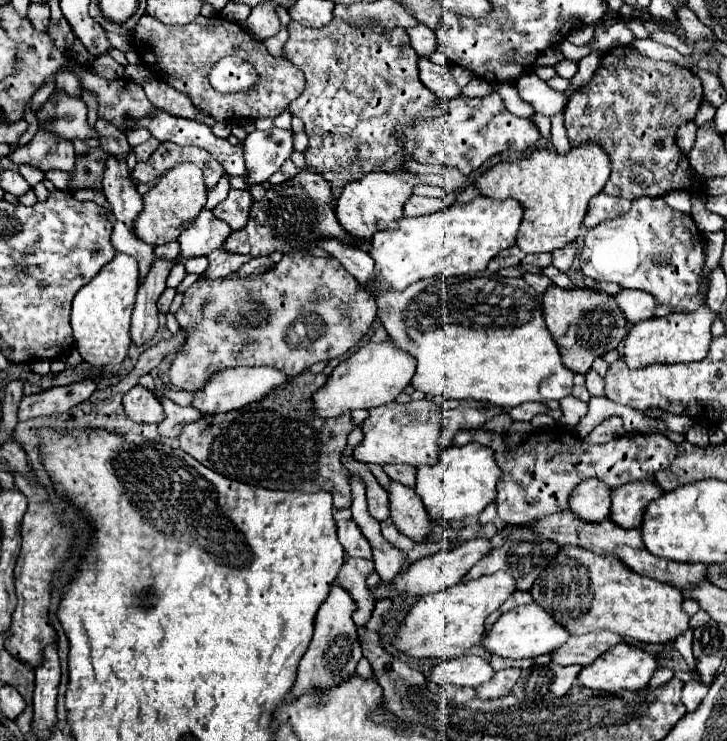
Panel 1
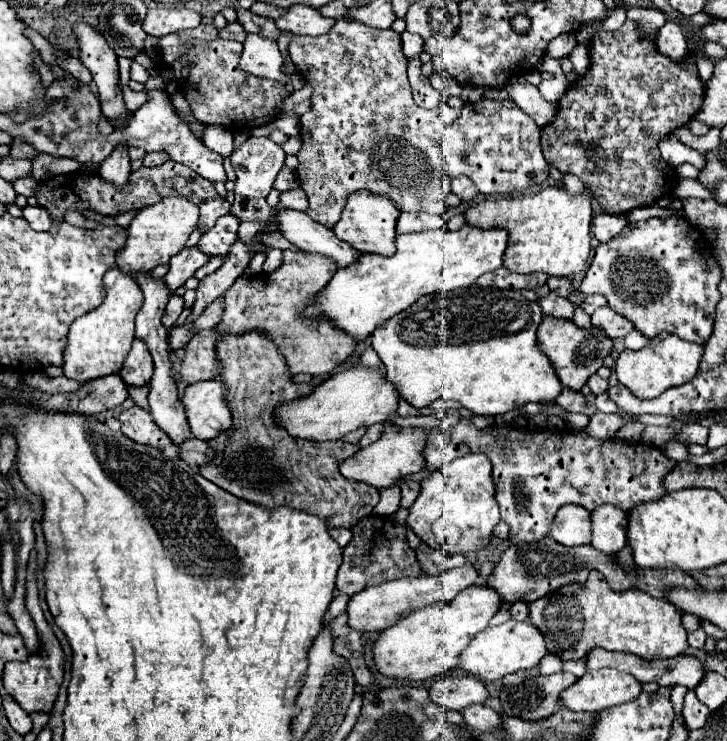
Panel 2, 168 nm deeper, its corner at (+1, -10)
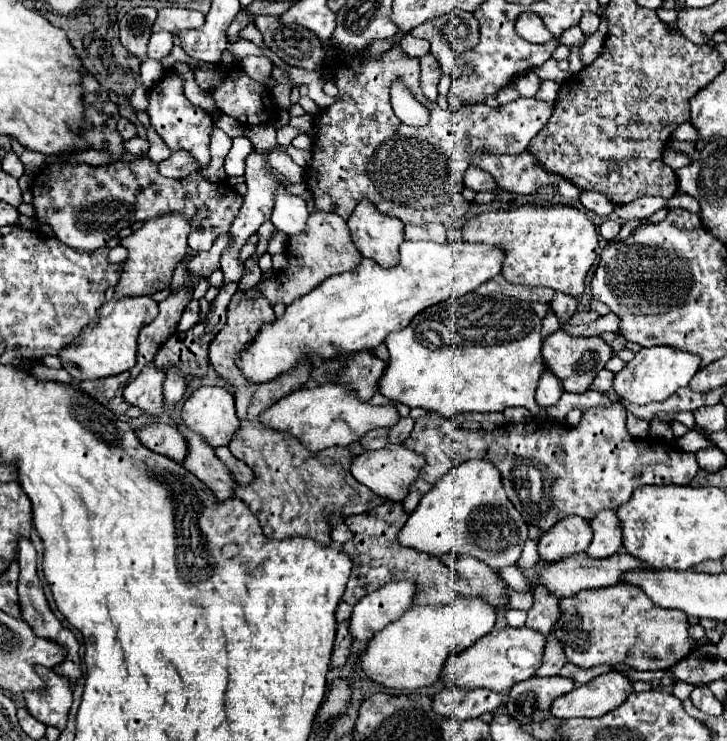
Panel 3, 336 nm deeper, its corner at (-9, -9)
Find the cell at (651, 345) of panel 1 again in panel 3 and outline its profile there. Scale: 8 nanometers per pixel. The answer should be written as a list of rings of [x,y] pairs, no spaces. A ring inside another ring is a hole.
[[[674,347],[640,349],[636,357],[630,363],[626,363],[620,373],[616,373],[612,389],[618,393],[618,397],[636,405],[646,405],[650,401],[664,401],[670,395],[674,395],[678,387],[686,387],[690,383],[690,379],[698,371],[698,365],[700,365],[698,355],[678,351]]]

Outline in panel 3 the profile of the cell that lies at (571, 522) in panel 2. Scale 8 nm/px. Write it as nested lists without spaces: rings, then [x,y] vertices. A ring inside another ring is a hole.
[[[570,515],[558,521],[550,531],[540,535],[538,555],[546,563],[562,561],[570,555],[586,551],[586,547],[590,545],[590,539],[592,539],[590,523],[582,517]]]

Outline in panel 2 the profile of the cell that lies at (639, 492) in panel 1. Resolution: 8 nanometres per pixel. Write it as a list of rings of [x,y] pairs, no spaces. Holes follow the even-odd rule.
[[[604,504],[592,512],[592,546],[604,554],[614,554],[626,546],[624,526],[628,526],[628,512]]]

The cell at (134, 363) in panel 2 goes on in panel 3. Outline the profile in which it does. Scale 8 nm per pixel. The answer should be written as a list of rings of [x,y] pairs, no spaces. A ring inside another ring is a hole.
[[[152,365],[144,367],[142,373],[130,381],[124,387],[124,399],[128,405],[132,407],[140,407],[142,413],[158,417],[162,415],[164,409],[164,401],[162,401],[162,383],[164,383],[166,375]]]

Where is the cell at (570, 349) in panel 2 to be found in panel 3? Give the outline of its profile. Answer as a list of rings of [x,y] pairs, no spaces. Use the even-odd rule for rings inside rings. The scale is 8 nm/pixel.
[[[564,331],[552,333],[544,343],[542,343],[542,357],[546,367],[560,379],[562,389],[568,393],[582,393],[592,385],[594,375],[604,369],[606,361],[612,357],[612,347],[600,339],[600,337],[588,337],[588,339],[574,339]]]

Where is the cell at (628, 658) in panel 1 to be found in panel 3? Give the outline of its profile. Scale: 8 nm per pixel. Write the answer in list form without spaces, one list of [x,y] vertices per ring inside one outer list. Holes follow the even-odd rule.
[[[608,671],[590,683],[574,687],[574,691],[558,697],[550,709],[556,719],[570,717],[602,717],[620,707],[632,693],[632,681],[618,671]]]

